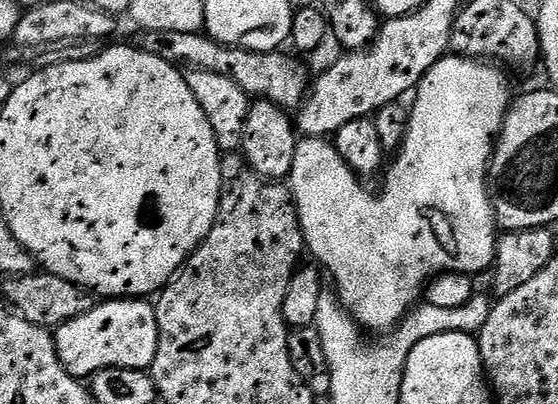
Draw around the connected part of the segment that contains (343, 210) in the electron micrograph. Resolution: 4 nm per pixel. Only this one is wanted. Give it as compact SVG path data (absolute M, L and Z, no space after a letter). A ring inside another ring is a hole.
M447 55L437 61L413 94L414 105L409 106L410 122L402 146L393 154L381 178L379 193L369 193L362 186L365 184L358 174L353 173L329 140L320 137L299 140L288 188L294 194L306 249L327 274L334 276L333 288L338 300L363 330L386 335L397 329L406 314L423 300L428 279L439 273L493 266L496 218L490 202L488 170L502 121L512 104L510 81L501 71L497 64L472 57Z

